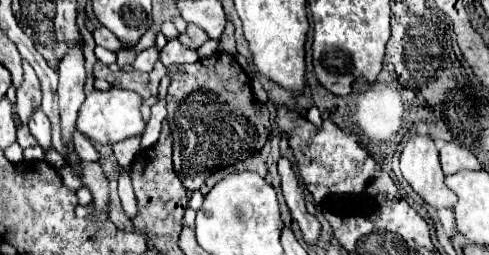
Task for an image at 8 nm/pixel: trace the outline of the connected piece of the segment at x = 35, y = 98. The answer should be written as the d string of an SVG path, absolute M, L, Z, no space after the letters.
M22 59L22 67L24 67L24 85L16 93L16 113L22 125L28 125L34 109L41 106L42 92L32 65Z

